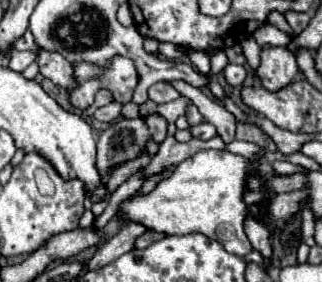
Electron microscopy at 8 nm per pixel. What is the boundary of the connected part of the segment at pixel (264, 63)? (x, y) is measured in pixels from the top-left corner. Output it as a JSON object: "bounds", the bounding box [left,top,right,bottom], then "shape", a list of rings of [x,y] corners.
{"bounds":[255,46,299,90],"shape":[[[261,46],[261,64],[255,72],[267,90],[279,90],[295,80],[299,68],[287,46]]]}

